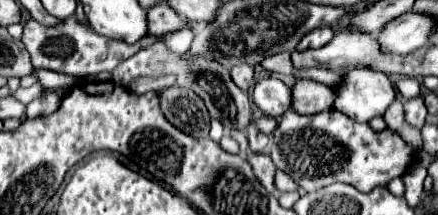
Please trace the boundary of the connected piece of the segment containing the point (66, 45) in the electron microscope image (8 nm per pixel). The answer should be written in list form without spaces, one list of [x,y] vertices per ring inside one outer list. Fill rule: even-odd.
[[[69,17],[53,27],[45,27],[45,25],[37,23],[35,19],[29,19],[25,23],[25,31],[23,31],[21,41],[27,47],[27,51],[31,55],[31,63],[35,69],[51,69],[57,73],[73,75],[73,77],[89,77],[89,75],[97,75],[103,71],[113,71],[121,61],[133,57],[137,51],[151,47],[157,41],[165,41],[165,35],[161,35],[161,37],[145,35],[145,39],[139,39],[137,43],[129,45],[125,41],[103,39],[89,25],[77,21],[75,17]]]

